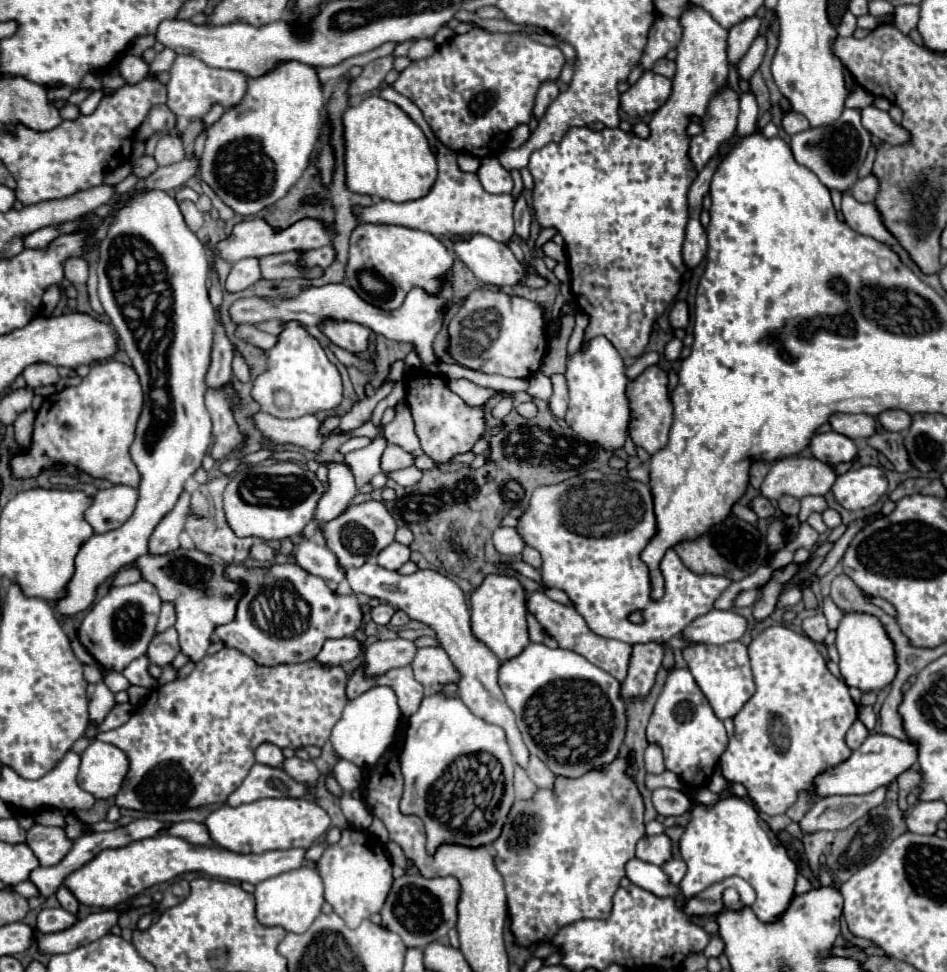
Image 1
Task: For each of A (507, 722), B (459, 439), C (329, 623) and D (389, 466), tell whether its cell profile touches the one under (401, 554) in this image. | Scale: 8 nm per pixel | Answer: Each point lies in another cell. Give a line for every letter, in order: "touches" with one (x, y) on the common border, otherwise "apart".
A: touches (385, 568)
B: apart
C: apart
D: apart

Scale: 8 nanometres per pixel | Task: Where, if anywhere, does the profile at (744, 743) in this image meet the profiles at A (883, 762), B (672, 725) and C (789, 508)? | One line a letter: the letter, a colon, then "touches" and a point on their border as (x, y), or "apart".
A: touches (830, 768)
B: touches (724, 751)
C: apart

